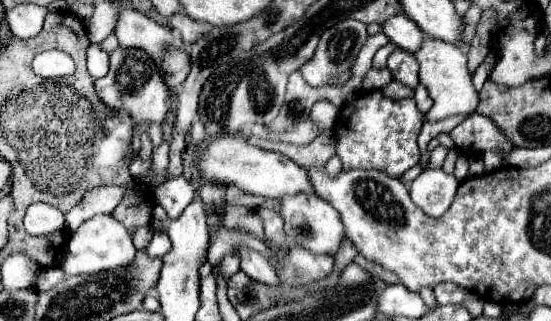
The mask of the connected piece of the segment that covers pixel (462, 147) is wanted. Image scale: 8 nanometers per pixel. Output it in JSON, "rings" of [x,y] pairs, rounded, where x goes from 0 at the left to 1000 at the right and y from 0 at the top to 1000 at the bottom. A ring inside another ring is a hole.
{"rings":[[[866,352],[851,358],[840,383],[833,383],[815,414],[815,427],[826,445],[826,464],[833,464],[833,477],[848,489],[873,483],[891,464],[906,464],[917,483],[931,464],[927,439],[913,427],[913,408],[887,364]]]}

